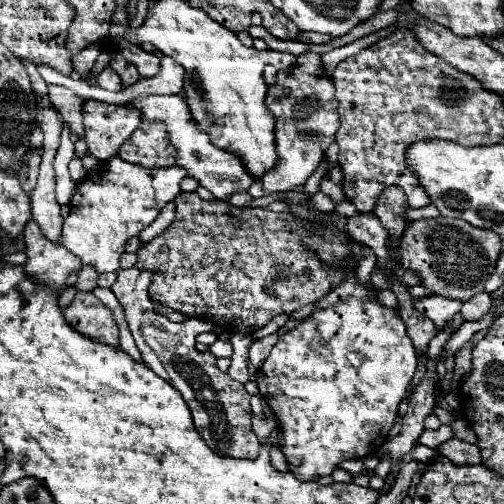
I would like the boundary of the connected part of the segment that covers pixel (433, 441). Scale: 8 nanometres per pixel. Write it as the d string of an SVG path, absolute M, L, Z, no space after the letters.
M440 426L438 430L424 430L418 438L420 444L428 446L428 448L438 448L442 442L450 440L452 438L452 430L450 426Z

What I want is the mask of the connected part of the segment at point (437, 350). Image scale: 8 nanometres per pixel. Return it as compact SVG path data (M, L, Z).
M450 329L445 331L439 331L436 334L436 336L431 340L426 357L430 359L436 359L438 355L441 353L444 344L446 343L446 341L452 333L453 331Z

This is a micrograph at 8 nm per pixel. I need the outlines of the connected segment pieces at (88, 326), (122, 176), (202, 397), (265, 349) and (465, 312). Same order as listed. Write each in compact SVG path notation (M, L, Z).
M76 292L76 298L64 310L66 320L82 334L118 346L118 326L112 312L94 296L94 292Z
M112 156L76 184L76 192L70 200L70 216L64 220L58 244L76 254L82 264L92 264L100 274L120 270L118 260L126 240L150 226L160 210L180 194L180 180L184 176L186 170L178 166L144 168L120 156Z
M138 268L120 270L118 280L112 286L114 296L124 308L128 328L136 340L136 346L142 354L142 362L152 368L160 378L172 382L172 386L186 400L194 426L206 444L220 452L220 456L232 458L256 458L260 452L260 442L252 432L252 410L250 410L250 394L244 384L230 378L226 372L220 372L216 366L216 356L212 352L198 352L194 346L194 338L200 332L212 332L214 326L208 320L184 320L180 324L170 322L168 318L154 312L152 300L148 296L150 272L142 272Z
M274 332L262 340L252 342L249 348L249 360L255 367L260 368L262 366L278 338L280 338L278 332Z
M480 292L478 296L472 296L472 298L462 306L460 314L462 314L464 320L470 320L470 322L482 320L482 318L488 314L488 310L490 310L490 302L492 302L490 294L488 294L488 292Z

